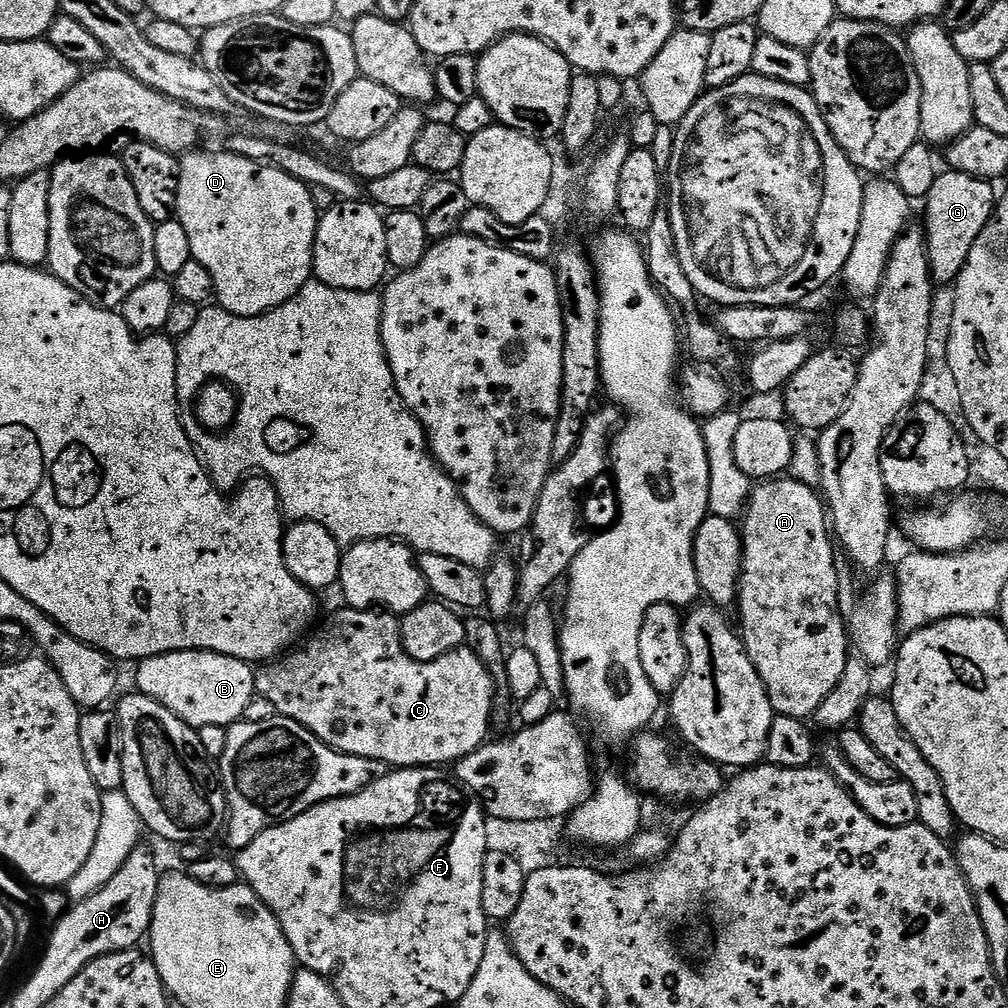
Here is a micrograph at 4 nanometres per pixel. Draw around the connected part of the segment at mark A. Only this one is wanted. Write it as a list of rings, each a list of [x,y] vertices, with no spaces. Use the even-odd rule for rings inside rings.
[[[773,478],[755,485],[743,520],[744,564],[740,567],[738,609],[744,648],[758,670],[758,678],[762,678],[762,686],[766,686],[773,713],[804,720],[815,714],[826,694],[838,686],[850,651],[849,630],[840,611],[841,569],[836,568],[826,504],[813,485],[791,478]]]

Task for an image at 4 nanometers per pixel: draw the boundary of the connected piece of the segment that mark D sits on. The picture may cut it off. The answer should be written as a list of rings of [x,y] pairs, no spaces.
[[[193,150],[180,160],[175,219],[190,237],[193,260],[210,270],[216,287],[215,303],[235,316],[260,316],[294,298],[313,279],[312,255],[318,213],[307,184],[269,164],[259,164],[227,150]]]

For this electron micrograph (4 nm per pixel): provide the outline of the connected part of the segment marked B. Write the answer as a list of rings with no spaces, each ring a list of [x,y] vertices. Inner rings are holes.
[[[168,652],[164,656],[151,656],[135,665],[136,684],[143,695],[149,696],[160,704],[165,704],[174,715],[182,718],[194,729],[202,726],[231,726],[243,717],[246,706],[256,691],[256,672],[246,660],[230,658],[217,652]]]

